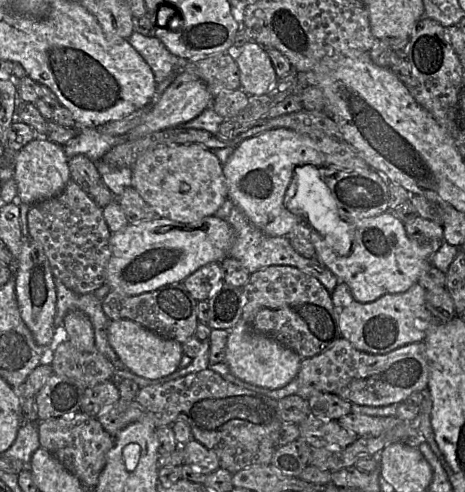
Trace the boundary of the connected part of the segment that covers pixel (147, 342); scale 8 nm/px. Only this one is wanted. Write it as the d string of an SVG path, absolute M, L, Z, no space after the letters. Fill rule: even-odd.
M127 319L110 320L108 324L108 340L122 363L134 374L147 379L163 378L179 368L183 355L182 344L166 339L140 324Z

